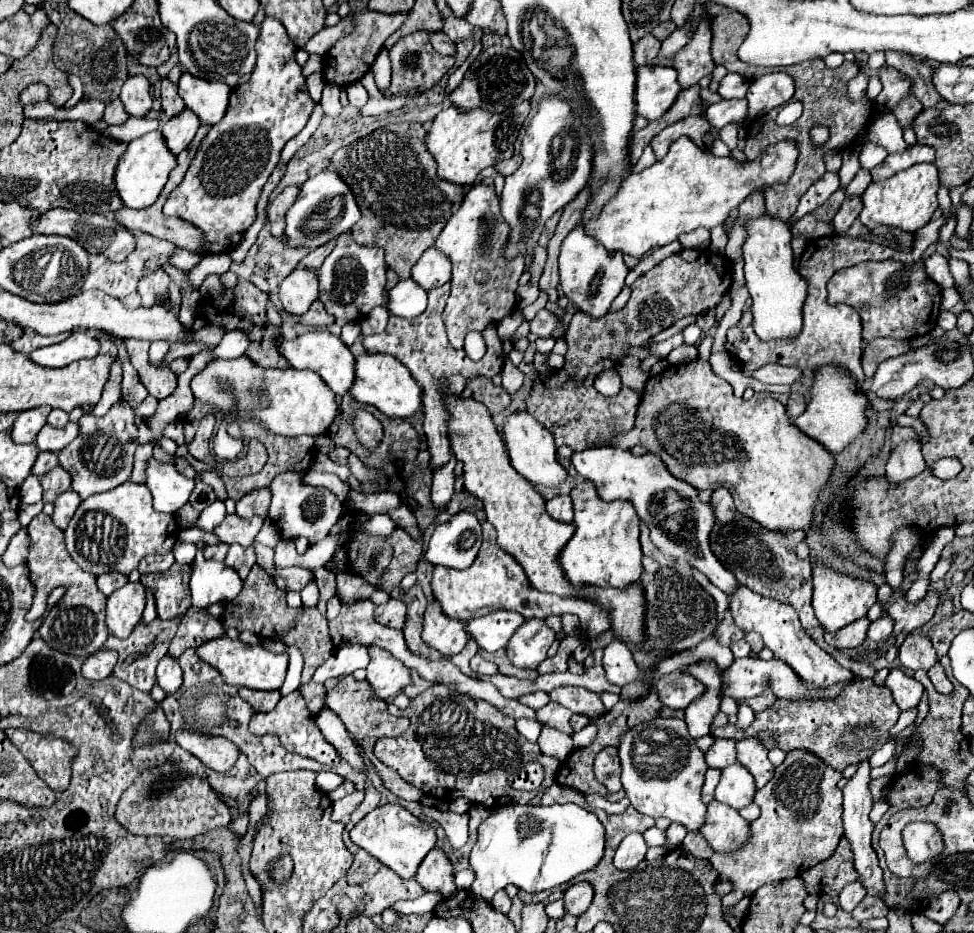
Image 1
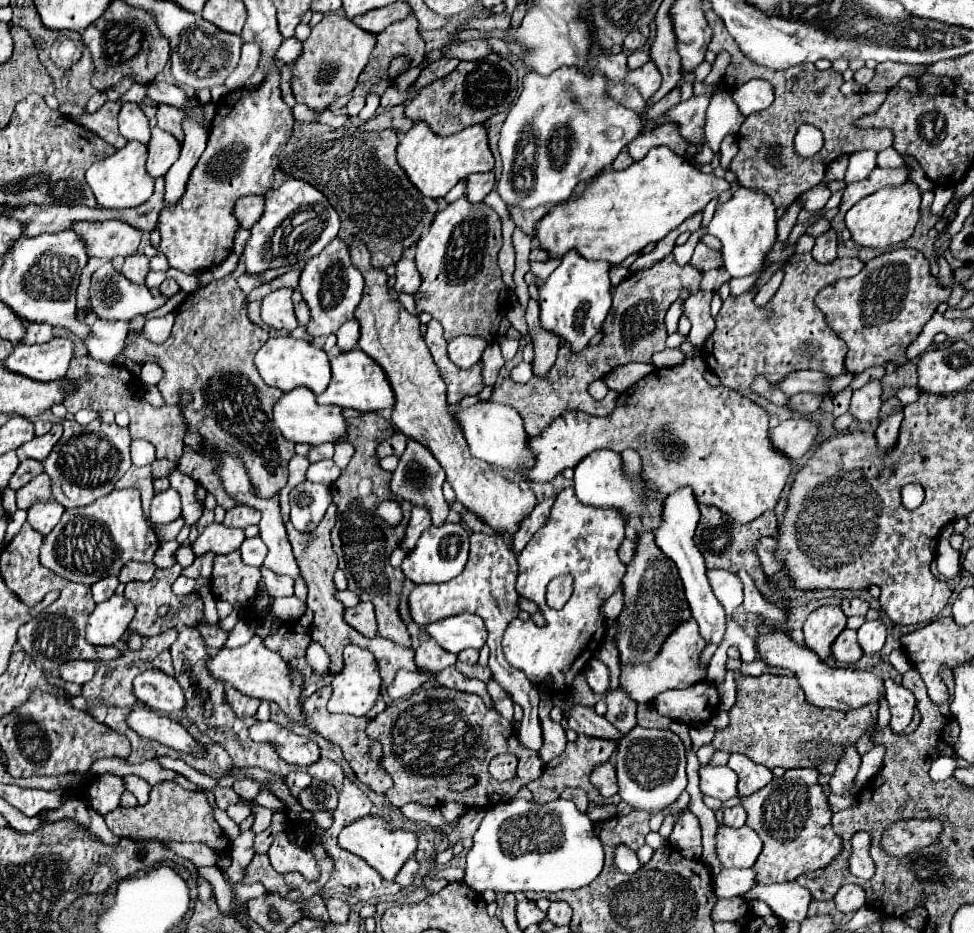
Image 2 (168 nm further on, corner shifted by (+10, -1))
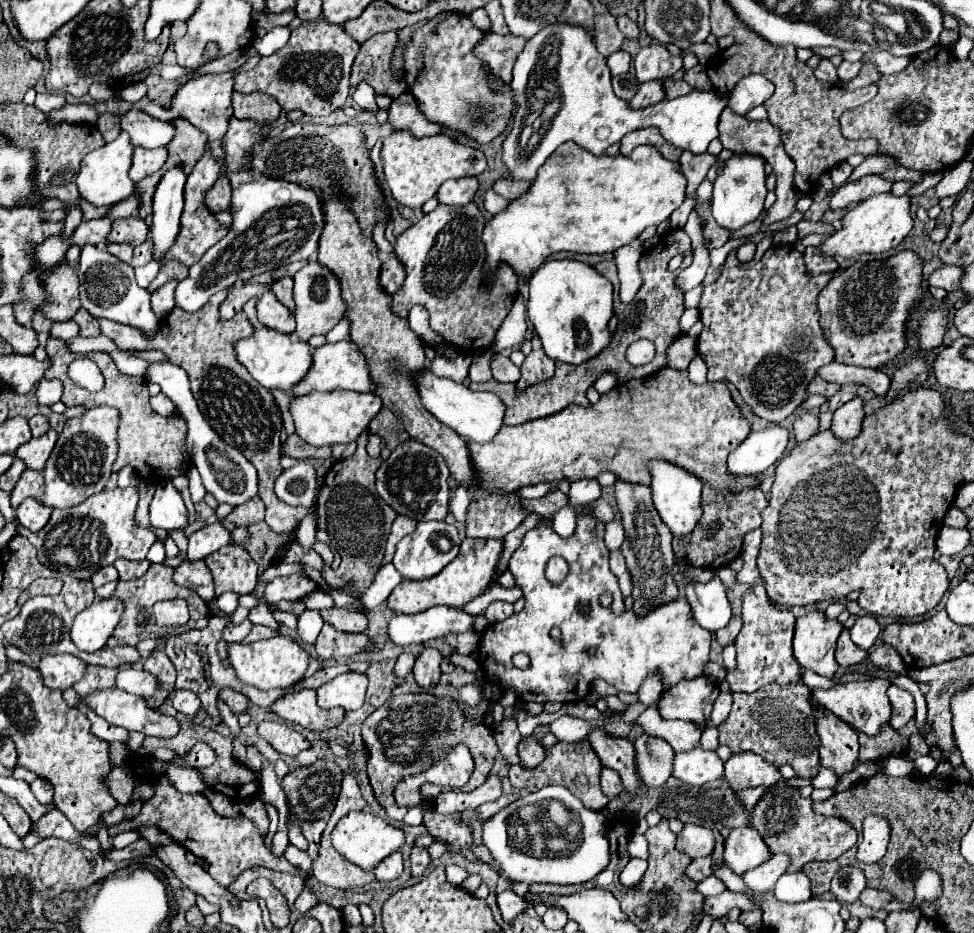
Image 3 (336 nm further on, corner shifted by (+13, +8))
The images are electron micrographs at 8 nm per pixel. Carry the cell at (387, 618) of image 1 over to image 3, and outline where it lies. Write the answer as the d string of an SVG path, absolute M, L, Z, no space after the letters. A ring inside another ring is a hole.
M332 608L332 610L320 610L320 616L324 622L334 626L338 632L364 632L368 626L368 620L362 612L350 610L350 608Z

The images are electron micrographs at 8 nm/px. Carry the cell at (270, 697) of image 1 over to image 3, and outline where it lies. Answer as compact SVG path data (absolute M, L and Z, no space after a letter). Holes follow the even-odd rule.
M222 688L220 694L218 694L218 698L224 700L234 714L242 714L242 712L248 708L248 704L250 704L250 700L248 700L244 694L234 692L234 690L230 690L230 688Z

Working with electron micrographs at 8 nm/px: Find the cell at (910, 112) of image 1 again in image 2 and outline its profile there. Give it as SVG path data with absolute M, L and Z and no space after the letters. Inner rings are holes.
M707 9L705 15L709 21L709 27L713 29L713 39L709 43L709 49L713 53L727 51L731 55L731 63L727 65L727 73L725 73L725 85L739 87L739 81L763 77L775 87L773 105L761 113L749 115L737 135L739 153L733 157L731 169L737 173L743 187L763 191L771 197L775 207L787 209L801 193L805 193L807 189L811 189L813 185L823 181L825 169L833 159L837 159L841 155L851 155L861 149L883 151L893 145L895 135L891 129L861 129L855 125L855 121L859 117L875 113L885 103L886 92L859 92L855 95L843 95L839 89L843 85L841 73L837 73L833 69L817 71L815 65L811 65L811 63L797 65L795 69L785 69L785 71L763 69L763 67L743 59L743 55L739 57L739 47L735 45L733 37L727 33L723 21L711 9ZM803 123L811 123L811 125L819 127L825 135L823 149L811 159L799 159L793 153L793 137L795 137L797 127Z

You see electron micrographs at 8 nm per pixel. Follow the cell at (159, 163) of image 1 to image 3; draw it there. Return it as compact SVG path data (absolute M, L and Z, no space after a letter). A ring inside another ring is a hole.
M120 132L120 136L116 140L86 154L86 158L82 160L80 172L76 176L76 186L78 186L80 196L94 206L114 206L114 204L126 200L128 196L132 196L134 182L128 180L128 168L132 166L132 152L134 152L134 148L132 148L132 144L128 144L128 134Z

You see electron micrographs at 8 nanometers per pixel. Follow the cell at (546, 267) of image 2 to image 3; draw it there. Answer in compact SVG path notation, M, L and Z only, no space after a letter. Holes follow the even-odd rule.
M636 238L628 246L616 250L616 266L618 266L618 280L620 280L620 300L624 304L632 302L638 290L642 288L642 274L638 270L638 260L644 248L642 242Z

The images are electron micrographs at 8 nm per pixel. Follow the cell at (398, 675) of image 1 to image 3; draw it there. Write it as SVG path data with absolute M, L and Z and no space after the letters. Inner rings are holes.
M358 672L340 674L316 690L318 706L320 708L340 706L344 710L358 710L364 704L366 686L368 686L366 674Z

